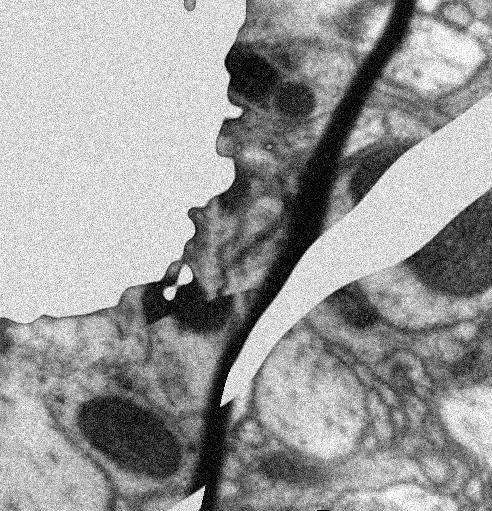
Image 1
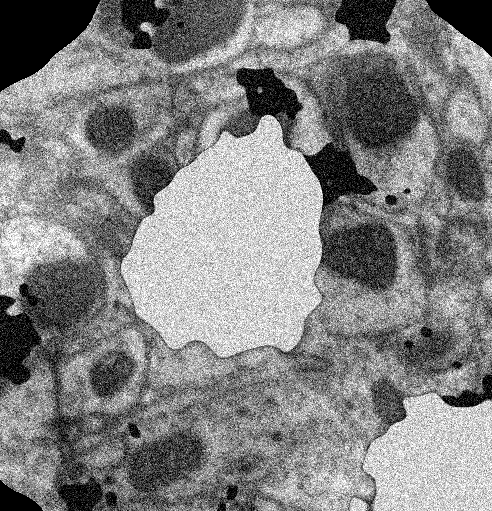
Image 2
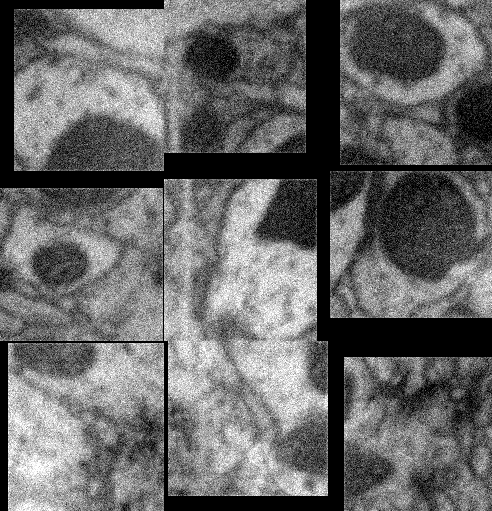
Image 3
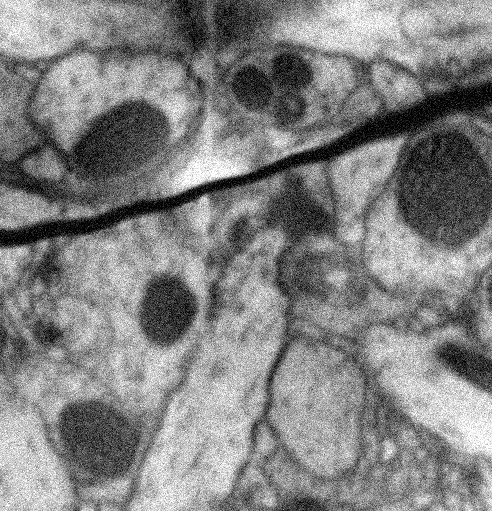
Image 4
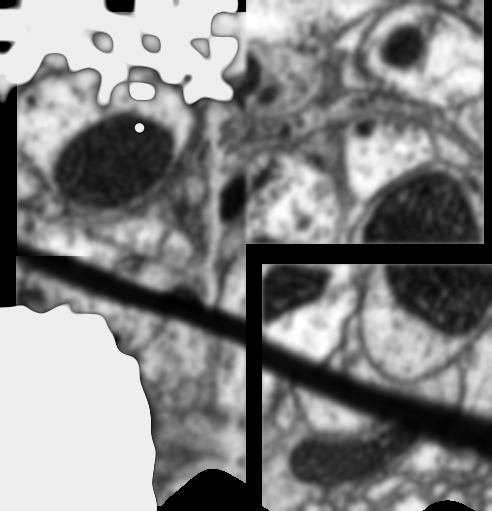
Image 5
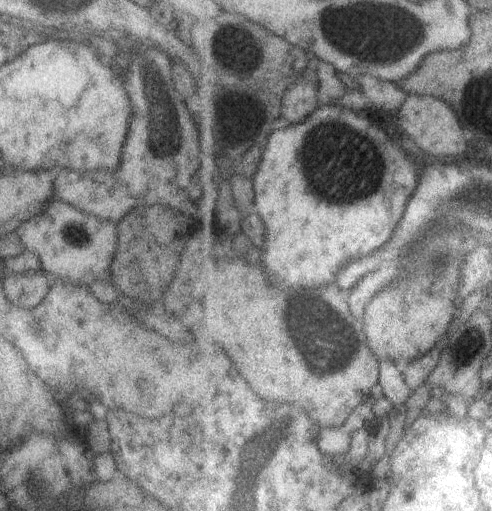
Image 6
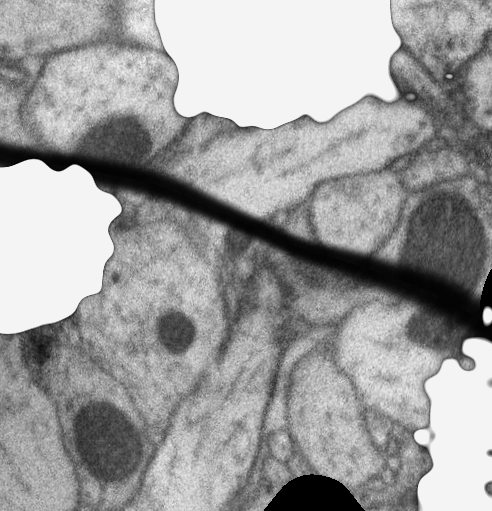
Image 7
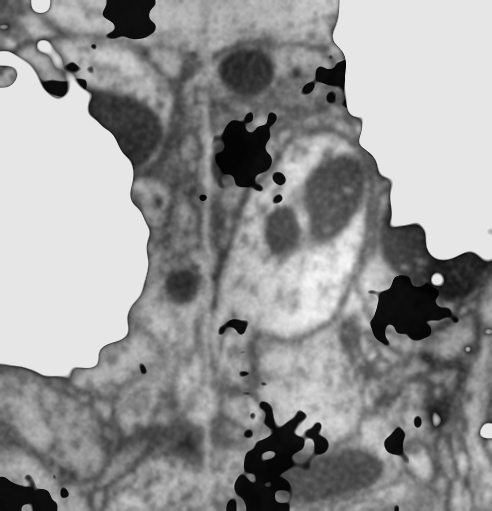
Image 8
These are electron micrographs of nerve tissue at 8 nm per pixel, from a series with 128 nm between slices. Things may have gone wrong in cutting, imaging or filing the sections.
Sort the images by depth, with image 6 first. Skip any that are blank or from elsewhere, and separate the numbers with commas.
6, 2, 3, 8, 5, 1, 4, 7

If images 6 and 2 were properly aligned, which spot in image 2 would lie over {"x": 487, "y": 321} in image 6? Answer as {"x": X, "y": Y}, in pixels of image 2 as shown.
{"x": 464, "y": 124}

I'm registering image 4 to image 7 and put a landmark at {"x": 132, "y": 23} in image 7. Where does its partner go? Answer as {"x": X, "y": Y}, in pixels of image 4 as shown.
{"x": 143, "y": 19}

